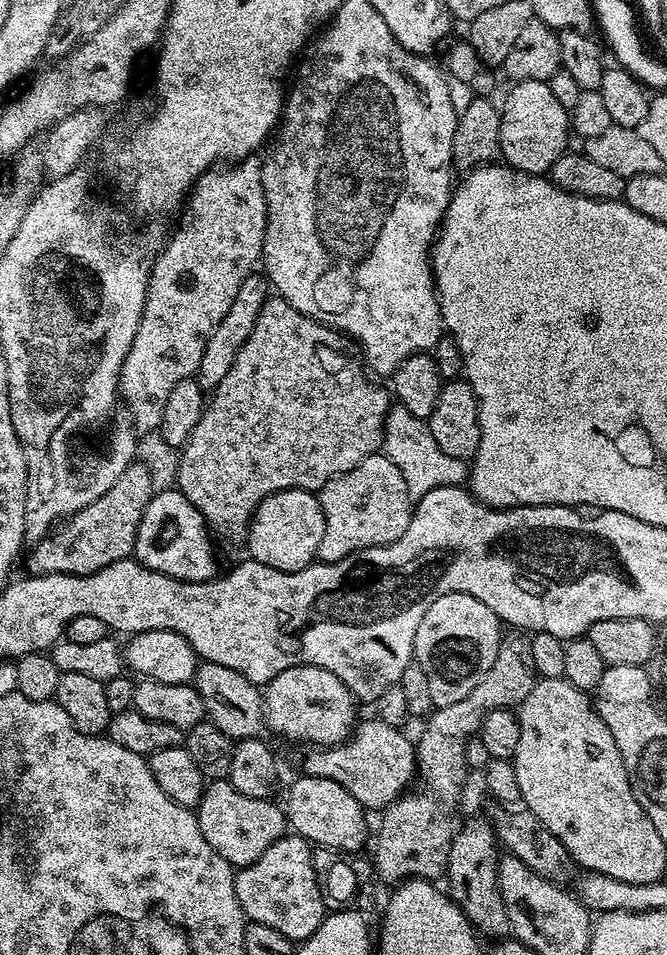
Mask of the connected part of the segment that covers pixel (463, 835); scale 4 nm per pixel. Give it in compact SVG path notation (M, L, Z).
M487 819L472 820L469 824L459 825L458 831L453 835L450 846L450 858L448 859L448 871L446 873L446 891L454 903L464 911L465 918L476 929L477 933L492 938L504 938L511 933L512 927L506 914L506 902L502 902L502 894L498 886L498 866L500 865L501 849L498 847L495 830Z

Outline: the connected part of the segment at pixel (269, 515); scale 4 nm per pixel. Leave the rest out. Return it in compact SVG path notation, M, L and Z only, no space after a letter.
M291 488L275 492L256 508L256 515L248 526L247 555L262 562L262 566L270 566L283 572L297 572L309 568L317 559L318 546L322 546L325 530L326 522L320 498L315 491L307 488Z

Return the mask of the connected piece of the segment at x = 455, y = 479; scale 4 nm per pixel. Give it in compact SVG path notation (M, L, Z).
M399 403L389 407L384 418L382 452L390 458L390 462L394 462L394 466L398 466L398 470L402 470L402 478L406 478L406 490L414 498L430 494L430 490L442 486L463 485L470 476L469 465L443 452L438 442L434 442L434 434L430 434L427 423L410 414L410 410Z

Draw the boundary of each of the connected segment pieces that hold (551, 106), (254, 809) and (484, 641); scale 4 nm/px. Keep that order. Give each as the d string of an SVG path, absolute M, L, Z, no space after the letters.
M522 80L511 87L500 114L500 156L510 167L539 176L551 170L569 147L570 112L554 98L546 80Z
M213 780L202 794L195 809L196 821L202 830L202 838L226 858L233 869L245 868L248 864L258 862L274 842L278 842L286 834L286 813L275 799L263 800L250 798L250 794L242 794L242 790L234 790L227 780Z
M451 592L426 610L422 622L418 622L416 635L412 637L412 651L415 663L422 666L422 674L426 674L426 682L430 682L430 698L433 705L449 704L458 702L486 678L486 670L494 666L494 658L498 658L498 646L502 635L502 621L497 618L478 598L474 598L465 592Z

